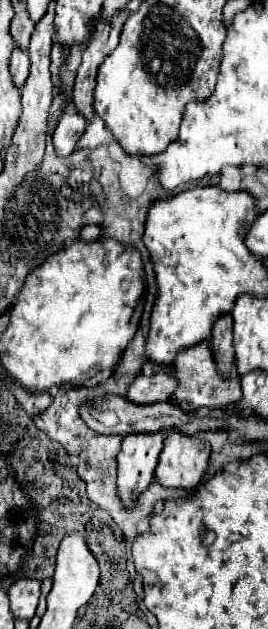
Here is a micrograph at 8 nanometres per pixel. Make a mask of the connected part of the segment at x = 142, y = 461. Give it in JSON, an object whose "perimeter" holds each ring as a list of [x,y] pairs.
{"perimeter":[[[129,434],[117,454],[117,494],[123,508],[133,508],[139,492],[147,490],[163,448],[163,434]]]}

